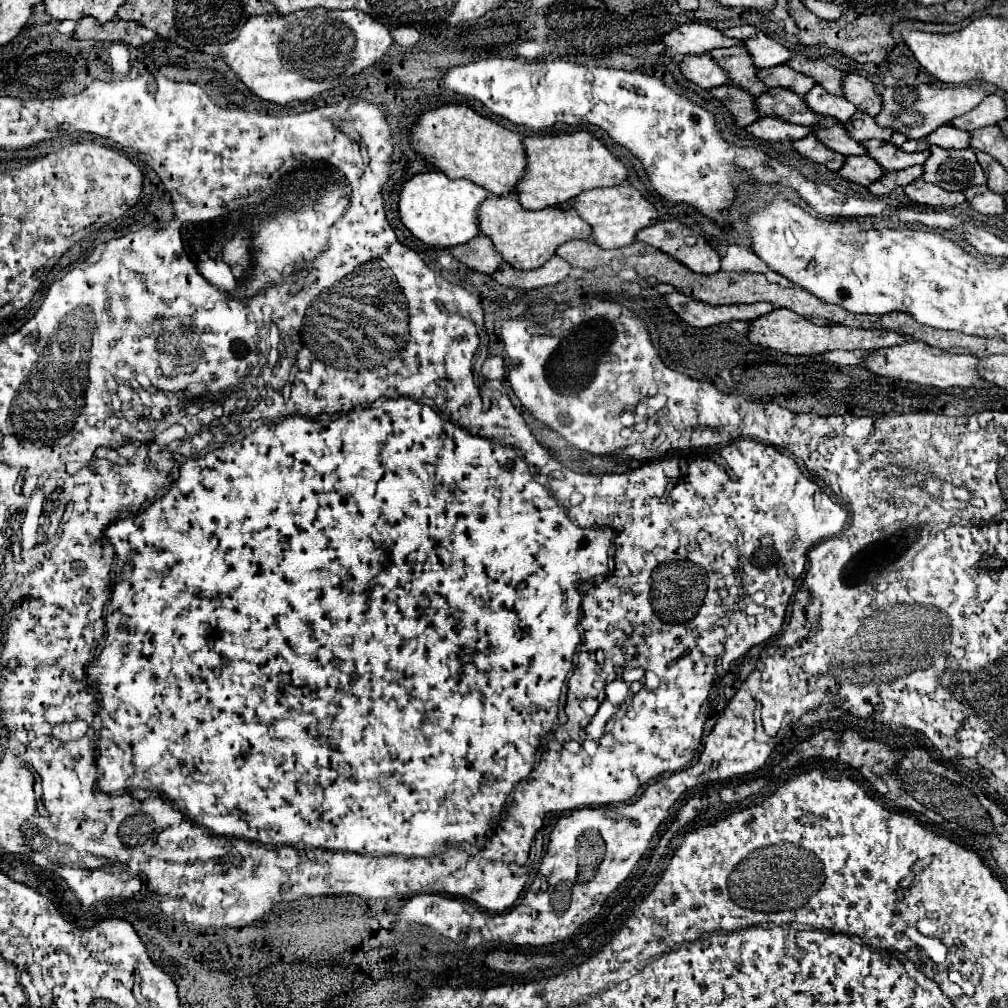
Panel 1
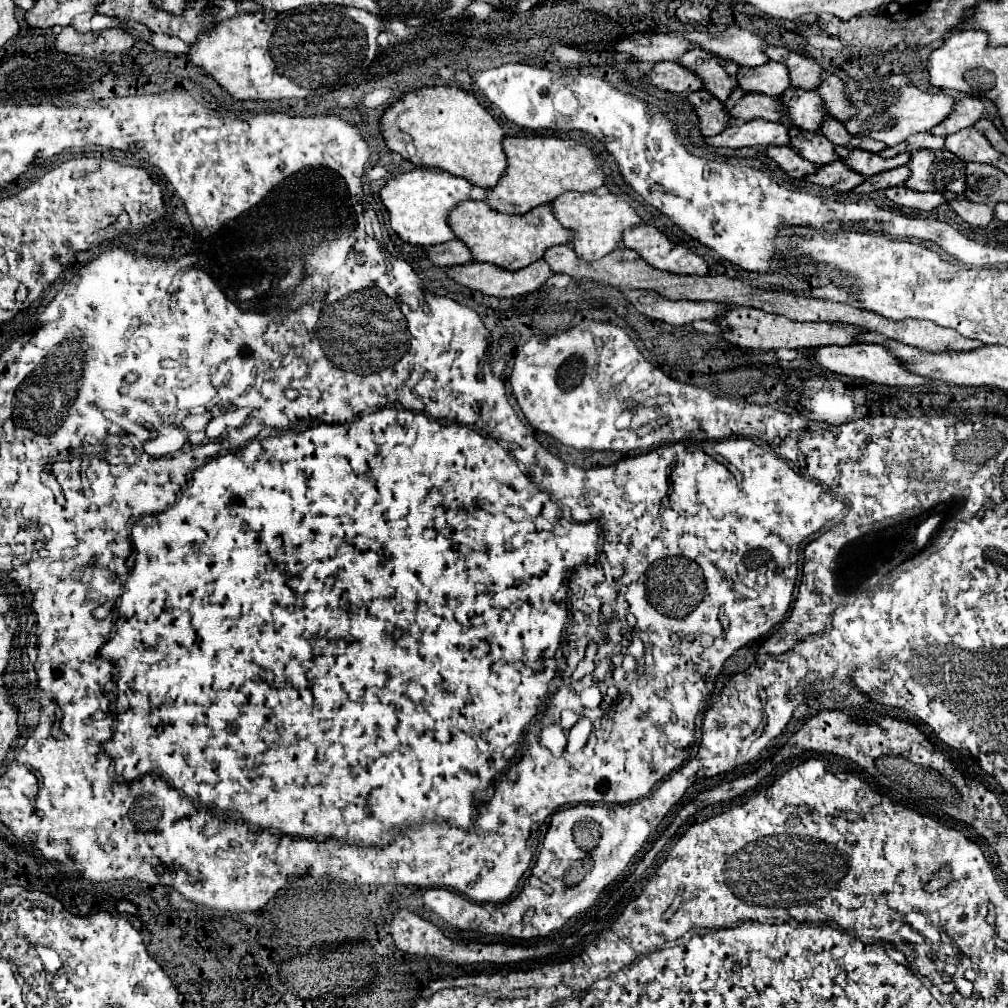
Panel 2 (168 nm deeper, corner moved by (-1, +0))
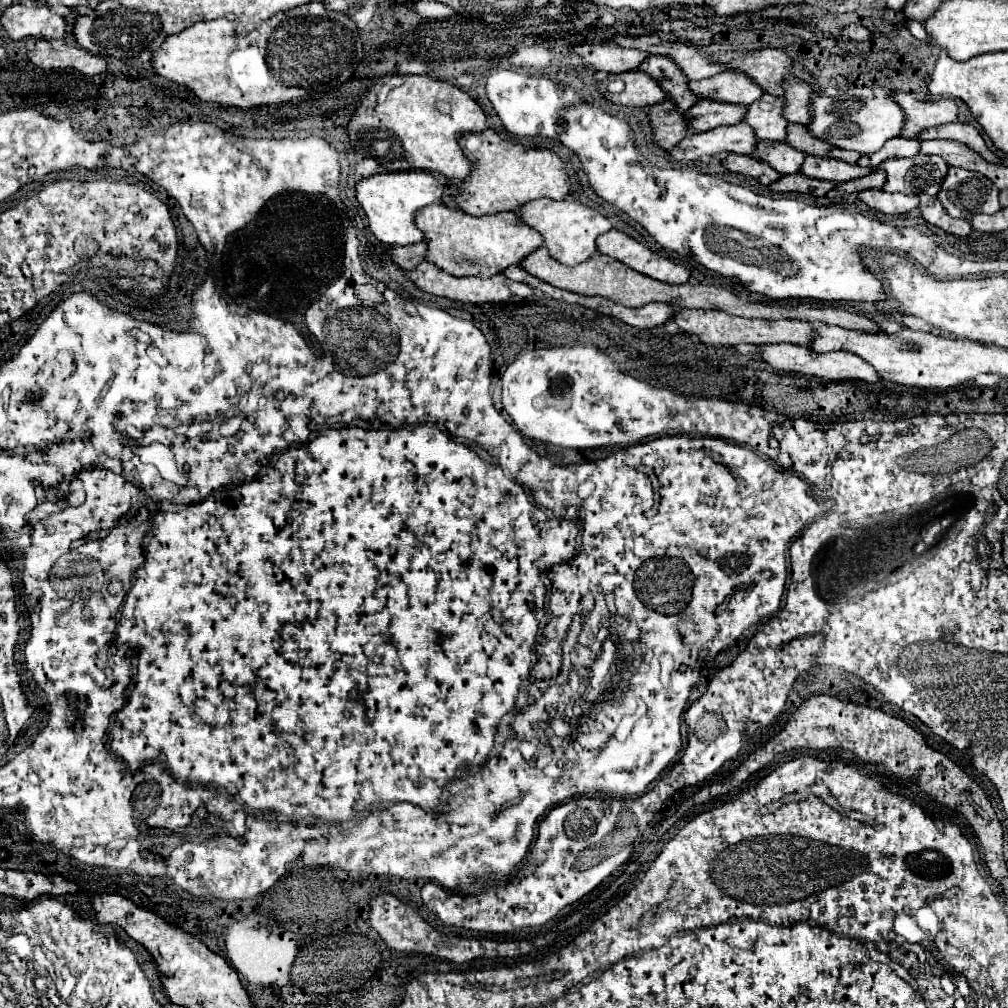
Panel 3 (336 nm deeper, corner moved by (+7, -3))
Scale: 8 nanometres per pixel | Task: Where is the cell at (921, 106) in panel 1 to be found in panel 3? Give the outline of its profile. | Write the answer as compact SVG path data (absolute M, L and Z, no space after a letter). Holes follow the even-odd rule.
M856 86L836 96L816 96L812 110L814 118L808 128L814 132L814 136L832 146L856 150L860 154L874 154L880 150L886 140L900 136L900 130L906 122L904 110L894 100L894 90L884 86Z

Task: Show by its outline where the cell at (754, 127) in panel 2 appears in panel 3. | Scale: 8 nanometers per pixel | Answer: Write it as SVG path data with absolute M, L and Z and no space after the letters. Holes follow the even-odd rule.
M740 122L738 126L722 126L708 132L694 132L688 134L670 154L676 160L688 162L698 160L702 156L714 156L722 152L738 152L738 154L756 154L756 132L746 122Z

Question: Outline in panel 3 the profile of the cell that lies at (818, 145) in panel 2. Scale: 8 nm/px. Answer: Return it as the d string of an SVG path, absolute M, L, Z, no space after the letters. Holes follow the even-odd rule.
M758 142L758 158L780 174L792 174L802 168L806 154L802 150L794 150L786 142Z

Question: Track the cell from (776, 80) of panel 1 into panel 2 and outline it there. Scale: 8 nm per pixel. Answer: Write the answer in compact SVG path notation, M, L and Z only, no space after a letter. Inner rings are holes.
M768 61L762 67L740 67L738 87L746 93L762 93L770 97L780 97L790 87L788 69L782 63Z

